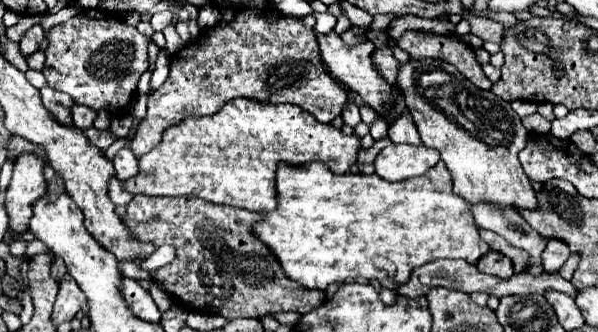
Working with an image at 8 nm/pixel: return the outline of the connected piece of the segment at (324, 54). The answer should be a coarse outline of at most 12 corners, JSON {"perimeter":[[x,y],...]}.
{"perimeter":[[315,33],[327,69],[383,119],[391,87],[371,67],[373,45]]}

